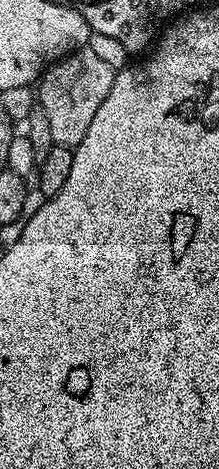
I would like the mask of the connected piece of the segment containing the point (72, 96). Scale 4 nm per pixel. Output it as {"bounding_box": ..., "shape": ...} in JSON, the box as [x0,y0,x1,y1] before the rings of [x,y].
{"bounding_box":[39,48,114,148],"shape":[[[87,48],[66,54],[60,62],[54,62],[42,73],[39,79],[39,105],[43,112],[47,112],[47,124],[56,145],[72,148],[83,140],[83,136],[87,136],[87,127],[99,104],[103,104],[103,100],[107,100],[107,92],[111,92],[114,73],[111,64],[106,64]]]}

